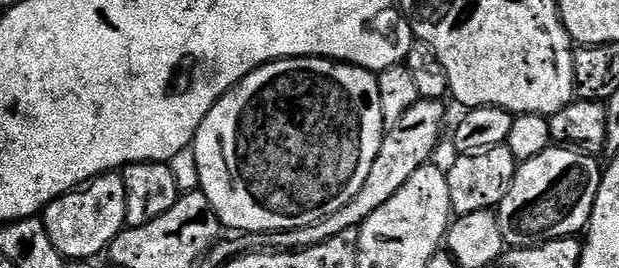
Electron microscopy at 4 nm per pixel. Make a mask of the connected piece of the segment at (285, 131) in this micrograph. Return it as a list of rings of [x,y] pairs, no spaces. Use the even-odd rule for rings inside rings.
[[[296,56],[292,60],[274,60],[270,64],[265,64],[263,68],[257,68],[252,74],[248,74],[243,80],[231,88],[229,92],[223,94],[220,99],[214,103],[212,110],[208,110],[208,114],[204,118],[204,122],[200,122],[198,132],[194,135],[194,157],[196,158],[196,166],[200,170],[199,189],[208,198],[208,202],[212,202],[212,206],[216,210],[218,219],[222,221],[227,229],[235,228],[238,234],[253,234],[255,232],[283,232],[284,230],[292,230],[300,226],[308,226],[312,222],[316,222],[320,218],[328,218],[328,214],[336,214],[336,210],[340,210],[340,206],[344,206],[348,202],[352,202],[352,198],[356,198],[356,190],[360,190],[360,186],[364,186],[364,182],[368,178],[368,170],[372,170],[372,162],[376,162],[376,154],[380,150],[380,142],[384,135],[384,125],[382,123],[382,115],[380,114],[380,86],[375,73],[370,72],[367,68],[358,68],[354,64],[344,64],[336,60],[327,60],[321,56]]]

